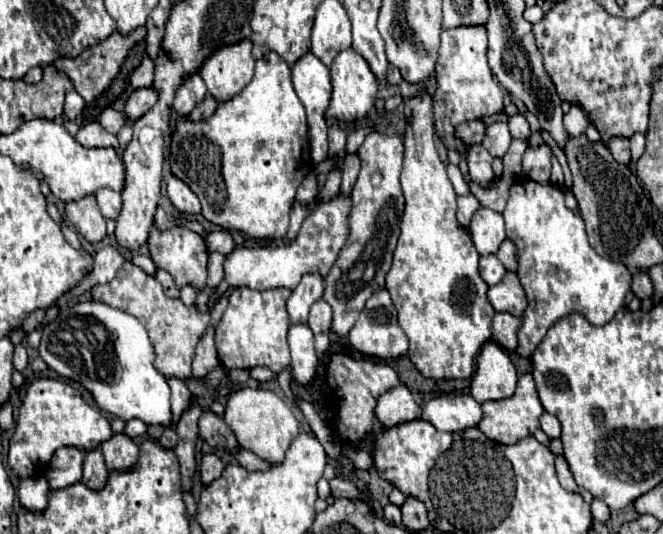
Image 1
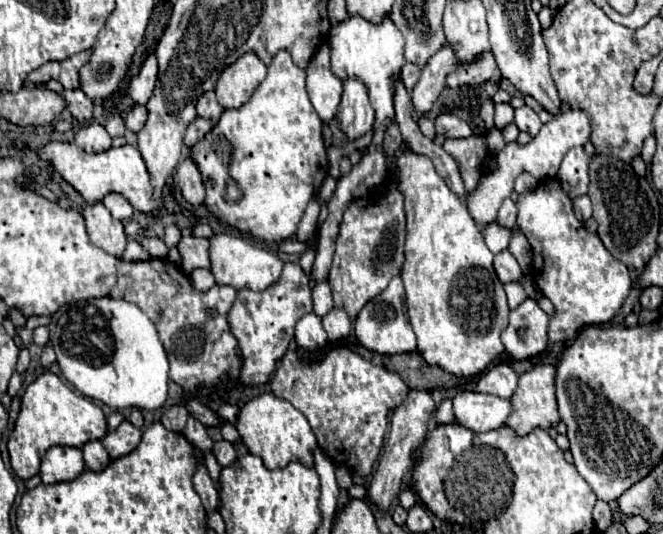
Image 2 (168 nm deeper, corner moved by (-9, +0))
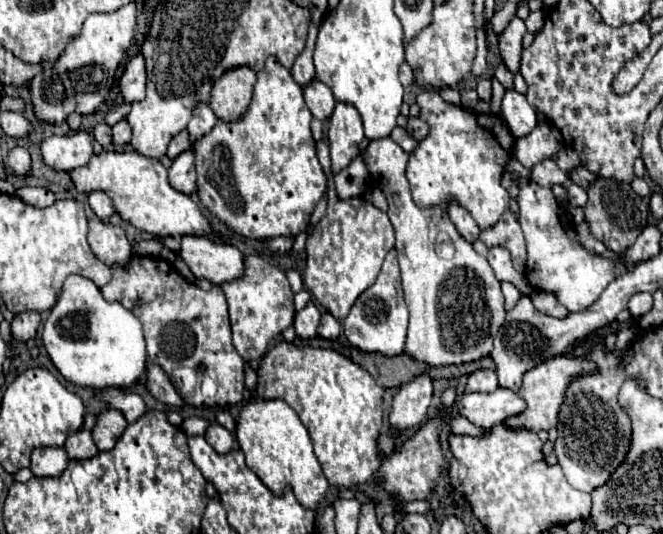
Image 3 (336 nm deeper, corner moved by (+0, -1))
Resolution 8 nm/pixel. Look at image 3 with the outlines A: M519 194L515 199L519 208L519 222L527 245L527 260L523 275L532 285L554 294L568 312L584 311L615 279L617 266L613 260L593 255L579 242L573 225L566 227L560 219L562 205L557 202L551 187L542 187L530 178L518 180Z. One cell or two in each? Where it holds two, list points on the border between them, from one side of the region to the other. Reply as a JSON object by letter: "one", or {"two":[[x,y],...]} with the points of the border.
{"A":"one"}

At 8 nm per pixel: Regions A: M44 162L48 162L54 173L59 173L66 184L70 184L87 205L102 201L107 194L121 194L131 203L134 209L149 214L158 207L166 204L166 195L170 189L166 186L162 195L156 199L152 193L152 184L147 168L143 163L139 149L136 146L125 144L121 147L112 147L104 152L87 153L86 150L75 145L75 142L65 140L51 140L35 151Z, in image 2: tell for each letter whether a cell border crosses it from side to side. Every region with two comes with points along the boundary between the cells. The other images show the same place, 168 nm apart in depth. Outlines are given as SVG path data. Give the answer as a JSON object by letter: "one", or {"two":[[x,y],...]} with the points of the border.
{"A":"one"}

